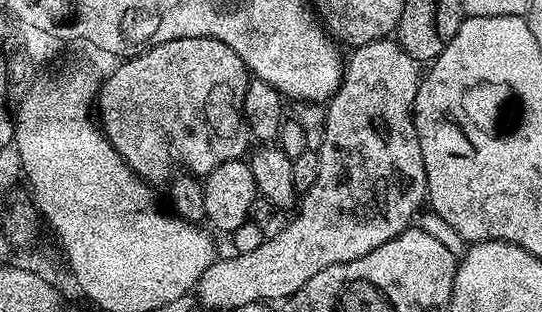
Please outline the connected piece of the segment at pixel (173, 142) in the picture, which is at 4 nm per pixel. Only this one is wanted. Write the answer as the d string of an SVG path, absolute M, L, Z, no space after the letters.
M211 38L168 40L145 50L143 54L137 54L135 58L119 61L117 65L107 76L106 83L97 87L96 118L112 148L120 152L123 160L145 182L165 183L171 177L170 169L174 162L182 162L183 171L205 176L220 164L242 158L247 153L252 135L246 125L242 105L248 71L244 60L240 60L228 44Z

